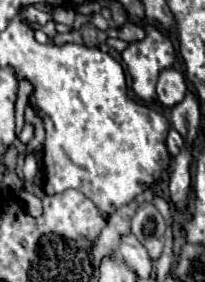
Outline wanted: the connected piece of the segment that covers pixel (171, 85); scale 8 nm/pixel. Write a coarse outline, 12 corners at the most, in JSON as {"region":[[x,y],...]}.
{"region":[[177,69],[161,71],[157,99],[165,107],[181,103],[187,93]]}

